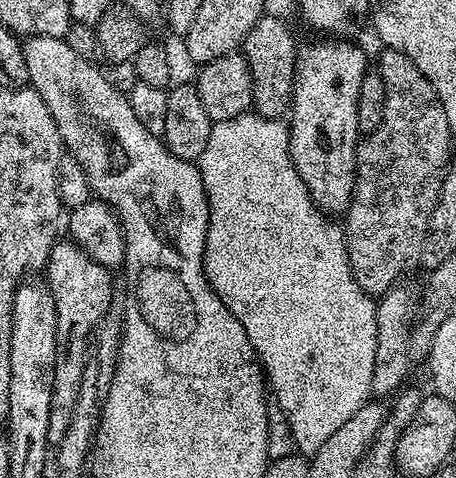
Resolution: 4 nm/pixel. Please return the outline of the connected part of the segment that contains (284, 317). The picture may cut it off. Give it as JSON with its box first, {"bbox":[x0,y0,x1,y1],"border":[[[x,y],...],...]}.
{"bbox":[197,111,377,459],"border":[[[252,111],[237,115],[237,119],[214,122],[209,131],[209,143],[205,143],[205,151],[201,151],[197,164],[211,204],[211,226],[207,232],[207,250],[203,256],[203,267],[207,271],[211,285],[215,288],[215,293],[237,315],[237,319],[245,327],[255,347],[255,352],[259,354],[274,402],[278,409],[287,416],[287,422],[291,424],[291,434],[295,440],[296,450],[310,459],[317,451],[321,451],[321,446],[348,419],[353,419],[353,415],[357,415],[360,407],[366,405],[372,396],[373,369],[377,359],[376,298],[363,290],[353,275],[344,230],[340,226],[338,229],[337,226],[327,222],[330,221],[328,214],[315,204],[310,190],[307,189],[301,175],[297,173],[297,167],[291,158],[291,127],[286,120],[263,117]]]}

